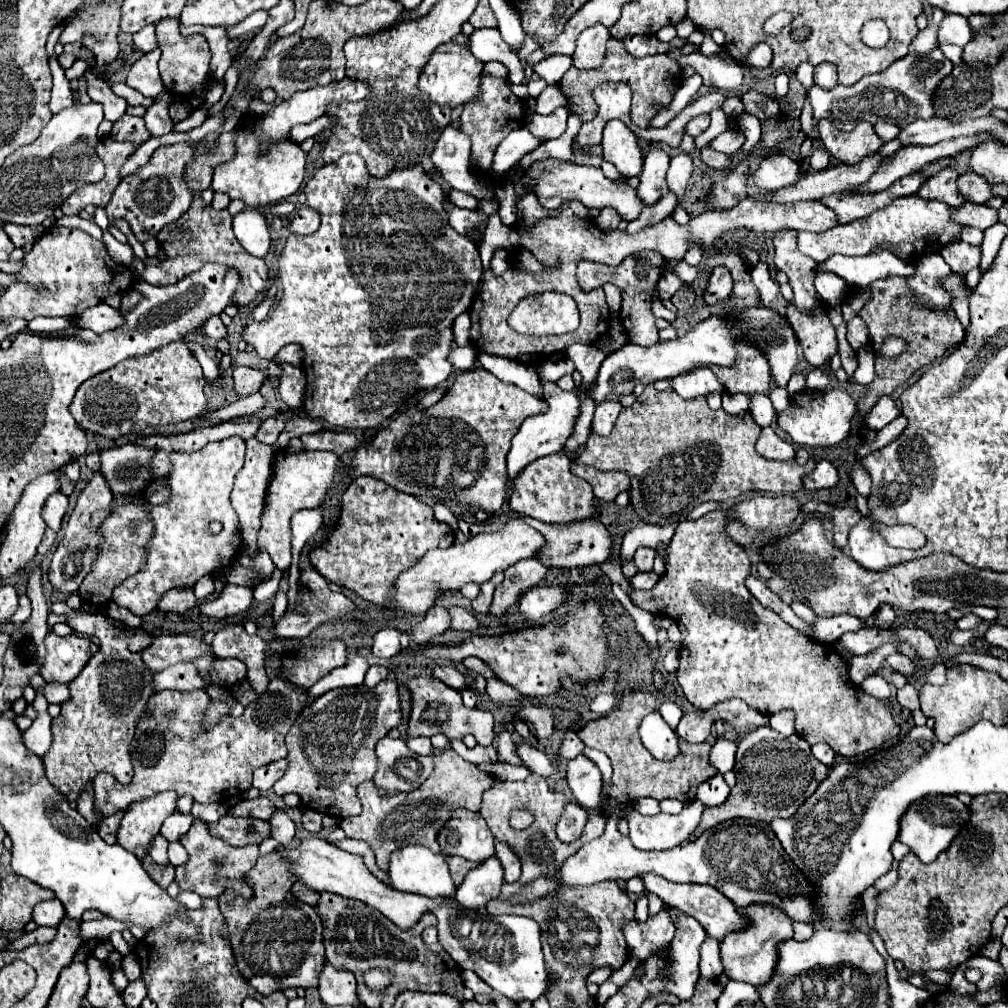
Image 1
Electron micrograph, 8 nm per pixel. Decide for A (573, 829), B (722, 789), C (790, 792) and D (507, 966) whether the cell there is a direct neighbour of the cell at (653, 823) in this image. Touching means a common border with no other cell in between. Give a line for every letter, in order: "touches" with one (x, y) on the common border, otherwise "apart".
A: apart
B: touches (700, 801)
C: touches (698, 823)
D: apart

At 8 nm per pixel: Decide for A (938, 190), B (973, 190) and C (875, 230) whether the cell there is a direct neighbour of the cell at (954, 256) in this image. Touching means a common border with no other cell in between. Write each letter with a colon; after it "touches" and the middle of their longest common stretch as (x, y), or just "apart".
A: apart
B: apart
C: touches (949, 244)

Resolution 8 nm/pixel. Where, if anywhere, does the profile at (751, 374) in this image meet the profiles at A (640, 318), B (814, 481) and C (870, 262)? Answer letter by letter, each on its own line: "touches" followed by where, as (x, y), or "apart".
A: apart
B: apart
C: apart

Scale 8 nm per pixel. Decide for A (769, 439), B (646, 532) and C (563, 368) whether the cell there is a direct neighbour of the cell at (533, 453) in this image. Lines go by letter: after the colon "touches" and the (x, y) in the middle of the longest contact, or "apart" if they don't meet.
A: apart
B: apart
C: touches (547, 380)

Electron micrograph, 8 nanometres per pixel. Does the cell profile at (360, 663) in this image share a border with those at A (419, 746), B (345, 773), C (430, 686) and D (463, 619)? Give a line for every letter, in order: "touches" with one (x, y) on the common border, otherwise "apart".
A: apart
B: touches (337, 688)
C: apart
D: apart

